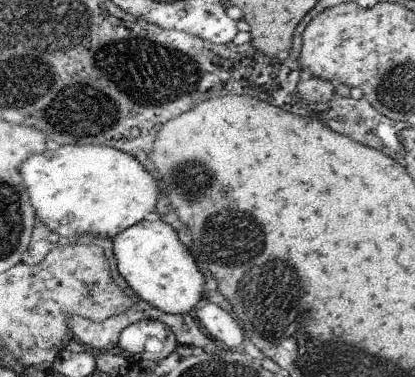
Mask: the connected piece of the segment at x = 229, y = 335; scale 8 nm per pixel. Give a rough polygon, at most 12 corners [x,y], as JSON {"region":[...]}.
{"region":[[207,302],[193,315],[205,334],[240,350],[243,329],[230,309]]}

